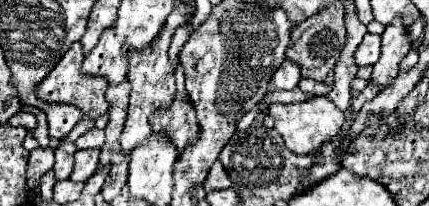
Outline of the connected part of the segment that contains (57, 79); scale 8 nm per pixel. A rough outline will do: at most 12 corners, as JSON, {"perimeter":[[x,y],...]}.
{"perimeter":[[74,42],[38,84],[44,102],[78,106],[84,116],[108,112],[108,80],[82,76]]}

